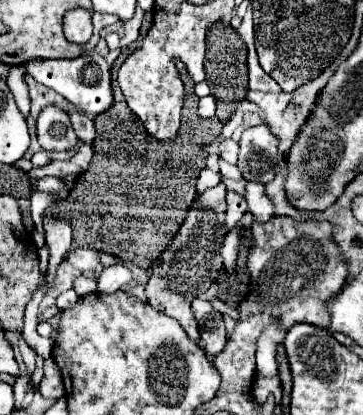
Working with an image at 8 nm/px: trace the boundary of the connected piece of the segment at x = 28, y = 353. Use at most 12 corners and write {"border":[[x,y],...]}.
{"border":[[19,338],[19,350],[27,370],[35,370],[37,352],[25,342]]}

